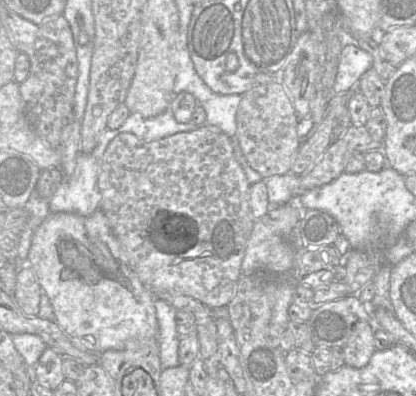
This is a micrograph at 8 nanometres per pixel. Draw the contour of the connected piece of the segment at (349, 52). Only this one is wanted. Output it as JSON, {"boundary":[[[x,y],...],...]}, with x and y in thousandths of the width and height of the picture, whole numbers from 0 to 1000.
{"boundary":[[[856,114],[822,121],[800,235],[832,232],[861,217],[865,194],[894,169],[894,141]]]}

